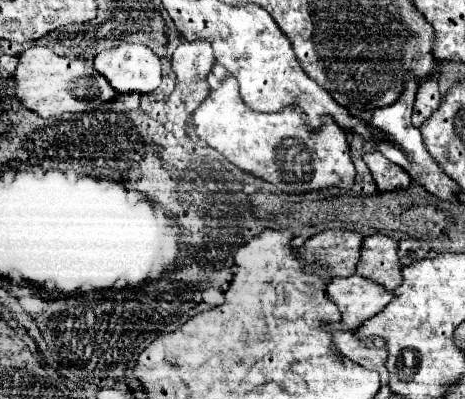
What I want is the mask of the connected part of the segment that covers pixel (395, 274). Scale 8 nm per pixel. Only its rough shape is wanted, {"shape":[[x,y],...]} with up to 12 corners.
{"shape":[[369,236],[355,274],[395,290],[401,284],[397,242]]}

